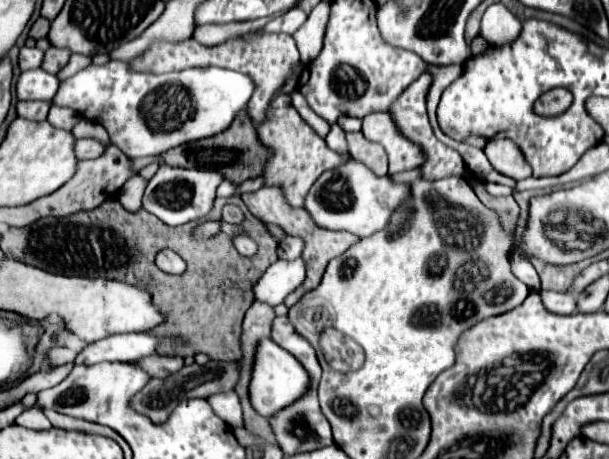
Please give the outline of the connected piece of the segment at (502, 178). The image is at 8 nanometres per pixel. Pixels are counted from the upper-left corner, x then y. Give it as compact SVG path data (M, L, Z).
M452 141L450 147L454 147L454 149L462 155L462 159L464 159L466 165L468 165L468 169L470 169L478 179L482 179L482 181L492 181L492 183L502 183L502 185L508 185L508 187L512 187L512 189L516 187L516 181L514 181L514 179L510 179L510 177L506 177L506 175L502 175L502 173L496 173L496 169L490 165L490 161L488 161L488 157L484 155L482 149L470 147L470 145L464 145L464 143L458 143L458 141Z

